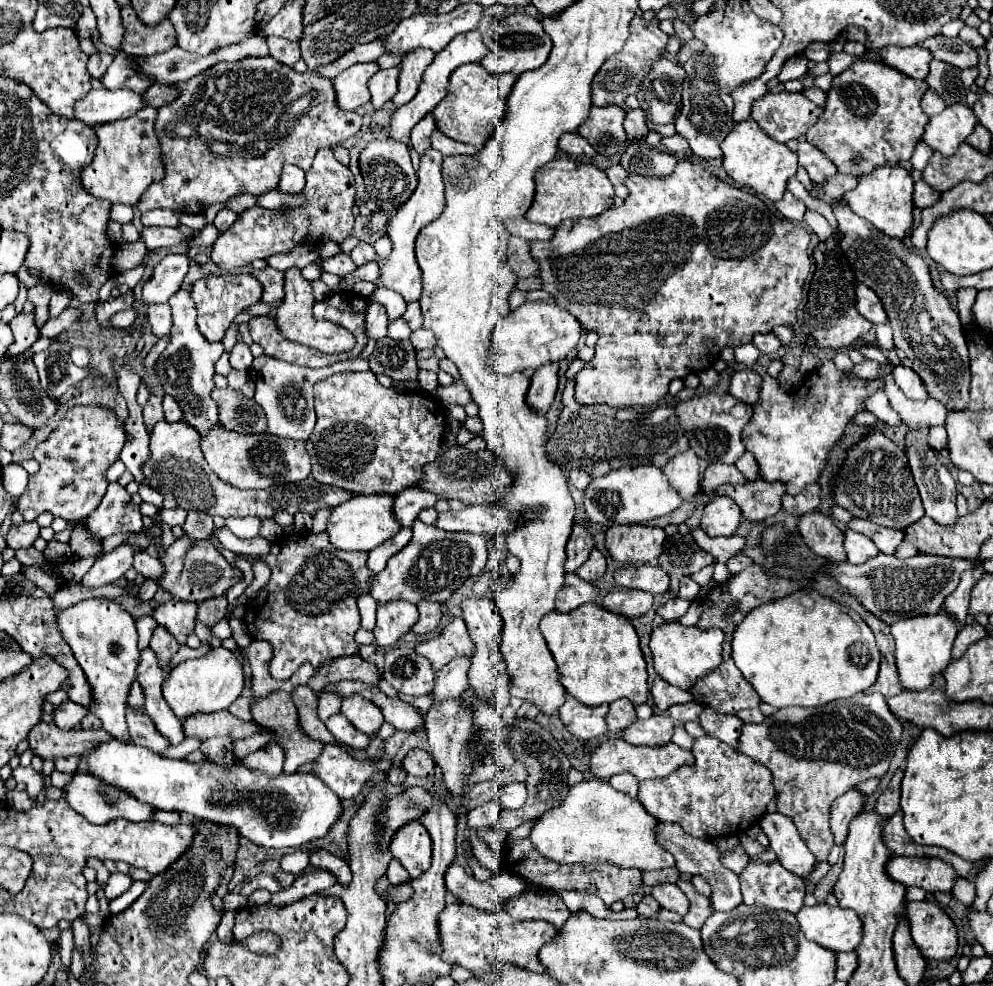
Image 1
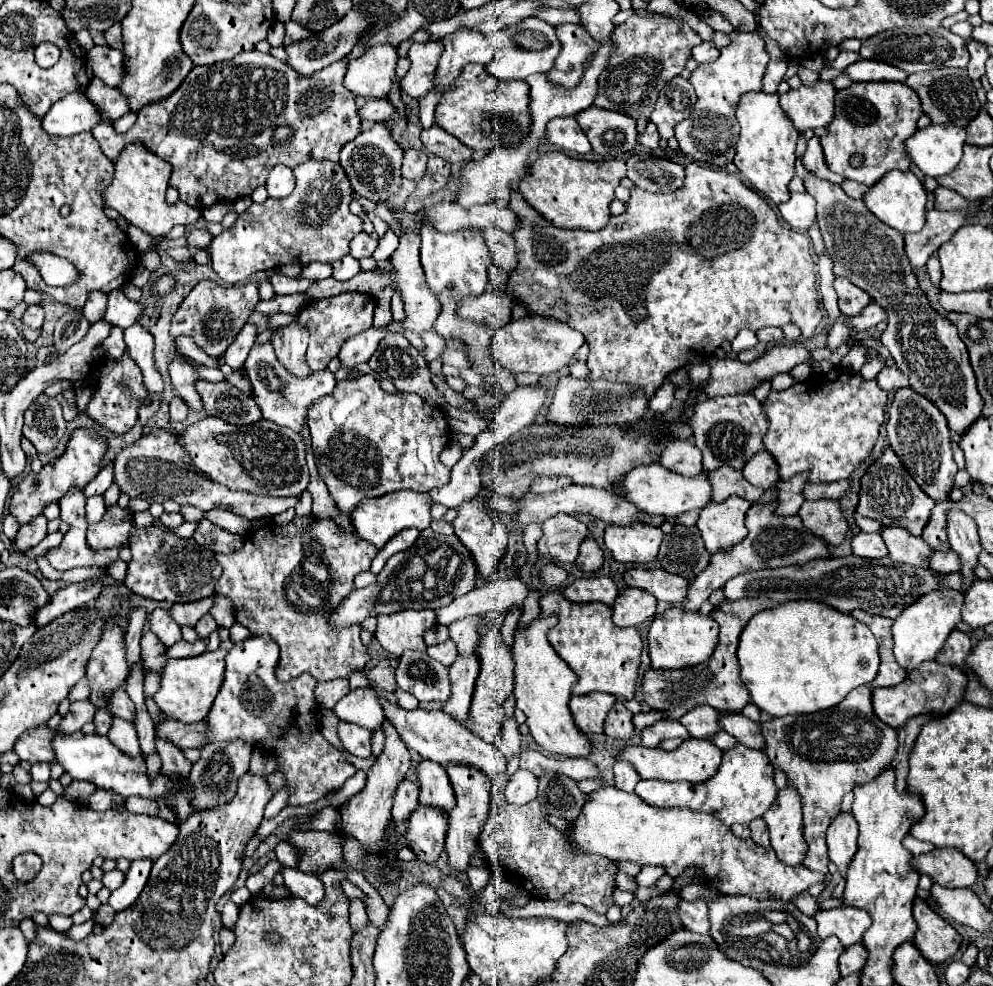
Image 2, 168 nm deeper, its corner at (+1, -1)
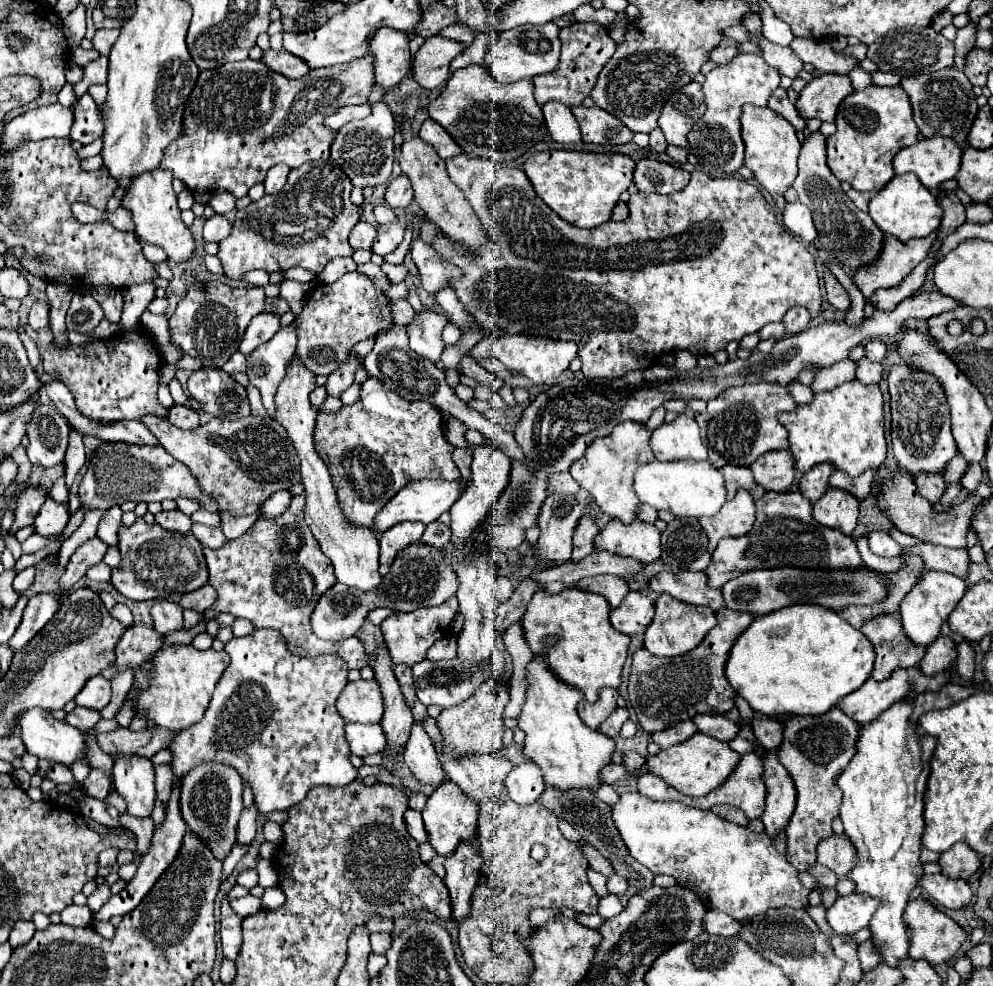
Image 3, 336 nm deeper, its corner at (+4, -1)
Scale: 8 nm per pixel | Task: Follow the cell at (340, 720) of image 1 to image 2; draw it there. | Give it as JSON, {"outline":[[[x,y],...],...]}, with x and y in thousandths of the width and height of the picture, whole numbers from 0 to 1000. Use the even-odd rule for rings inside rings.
{"outline":[[[341,732],[339,742],[341,742],[341,751],[349,763],[353,763],[362,769],[370,769],[374,765],[374,742],[372,740],[351,734],[351,732]]]}

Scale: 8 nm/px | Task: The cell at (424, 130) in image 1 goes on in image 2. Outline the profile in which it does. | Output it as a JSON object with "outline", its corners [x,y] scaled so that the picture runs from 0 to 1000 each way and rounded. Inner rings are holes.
{"outline":[[[420,150],[408,152],[408,162],[404,170],[408,181],[424,183],[424,178],[428,176],[428,170],[430,170],[430,156],[426,152],[420,152]]]}

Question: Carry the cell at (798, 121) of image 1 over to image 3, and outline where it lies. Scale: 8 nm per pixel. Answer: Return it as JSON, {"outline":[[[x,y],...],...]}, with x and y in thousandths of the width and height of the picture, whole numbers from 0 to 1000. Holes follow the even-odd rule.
{"outline":[[[824,75],[810,87],[804,99],[804,112],[816,122],[826,120],[828,124],[840,124],[846,103],[860,93],[856,77],[852,75]]]}

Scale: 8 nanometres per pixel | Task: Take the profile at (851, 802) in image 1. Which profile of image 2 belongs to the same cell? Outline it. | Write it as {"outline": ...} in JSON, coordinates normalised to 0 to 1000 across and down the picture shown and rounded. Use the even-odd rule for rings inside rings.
{"outline":[[[845,824],[837,834],[833,842],[833,858],[837,874],[841,874],[843,880],[851,884],[863,860],[863,836],[857,824]]]}

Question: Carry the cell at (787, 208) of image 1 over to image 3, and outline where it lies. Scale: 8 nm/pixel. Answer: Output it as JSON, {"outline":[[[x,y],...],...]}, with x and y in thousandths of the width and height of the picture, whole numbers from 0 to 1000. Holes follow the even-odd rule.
{"outline":[[[792,205],[790,229],[810,245],[820,245],[820,241],[824,239],[822,231],[820,231],[820,225],[818,225],[816,213],[806,205],[802,205],[802,207]]]}

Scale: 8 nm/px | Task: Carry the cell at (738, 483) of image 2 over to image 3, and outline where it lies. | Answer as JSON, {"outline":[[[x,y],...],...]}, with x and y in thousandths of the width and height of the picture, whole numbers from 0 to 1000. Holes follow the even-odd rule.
{"outline":[[[733,471],[733,473],[725,475],[725,477],[727,477],[727,483],[729,483],[729,487],[731,487],[733,505],[739,505],[739,501],[741,501],[745,495],[755,497],[761,507],[763,507],[765,503],[769,503],[771,497],[761,491],[759,481],[757,481],[757,477],[755,477],[753,473],[737,473],[737,471]]]}

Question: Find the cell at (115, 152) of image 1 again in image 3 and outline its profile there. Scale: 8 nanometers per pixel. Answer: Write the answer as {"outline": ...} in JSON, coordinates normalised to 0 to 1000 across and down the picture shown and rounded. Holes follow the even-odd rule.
{"outline":[[[159,170],[157,174],[147,174],[145,178],[137,178],[137,183],[133,183],[133,191],[123,201],[123,209],[133,213],[137,237],[145,245],[165,252],[169,262],[175,266],[187,266],[195,260],[197,245],[195,245],[191,231],[183,225],[181,211],[177,205],[177,195],[173,193],[173,176],[171,174],[165,174],[163,170]]]}

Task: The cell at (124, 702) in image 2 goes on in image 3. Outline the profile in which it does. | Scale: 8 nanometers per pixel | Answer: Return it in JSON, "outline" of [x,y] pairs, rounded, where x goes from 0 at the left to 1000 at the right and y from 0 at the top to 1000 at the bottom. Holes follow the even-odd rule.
{"outline":[[[95,686],[93,690],[89,690],[75,708],[77,716],[103,720],[111,710],[111,694],[109,692],[111,690],[107,690],[105,686]]]}

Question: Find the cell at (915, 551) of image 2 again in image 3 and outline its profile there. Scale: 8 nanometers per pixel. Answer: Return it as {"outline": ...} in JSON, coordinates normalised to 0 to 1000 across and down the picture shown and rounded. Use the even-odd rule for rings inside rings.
{"outline":[[[924,552],[920,556],[914,556],[914,560],[922,560],[924,564],[931,564],[933,576],[947,576],[951,580],[959,580],[965,586],[971,586],[975,582],[977,564],[971,556],[963,558],[941,552]]]}

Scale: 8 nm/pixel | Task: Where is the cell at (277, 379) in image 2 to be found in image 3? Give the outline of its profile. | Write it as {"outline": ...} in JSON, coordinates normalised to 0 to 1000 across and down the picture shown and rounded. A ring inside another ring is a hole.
{"outline":[[[298,327],[280,335],[280,339],[268,349],[260,351],[250,361],[250,383],[252,389],[258,391],[264,400],[266,414],[272,422],[276,422],[276,402],[282,391],[294,361],[298,359]]]}

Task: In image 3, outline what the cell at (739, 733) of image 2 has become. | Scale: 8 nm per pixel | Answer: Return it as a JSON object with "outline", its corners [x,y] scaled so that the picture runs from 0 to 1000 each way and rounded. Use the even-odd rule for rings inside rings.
{"outline":[[[761,728],[759,730],[759,746],[767,753],[771,761],[783,761],[788,755],[790,734],[783,728]]]}

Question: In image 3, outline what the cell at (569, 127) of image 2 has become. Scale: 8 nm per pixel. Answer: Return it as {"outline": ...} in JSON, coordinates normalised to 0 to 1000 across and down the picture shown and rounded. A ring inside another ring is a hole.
{"outline":[[[554,101],[546,108],[552,134],[562,146],[584,146],[584,130],[574,110],[562,101]]]}

